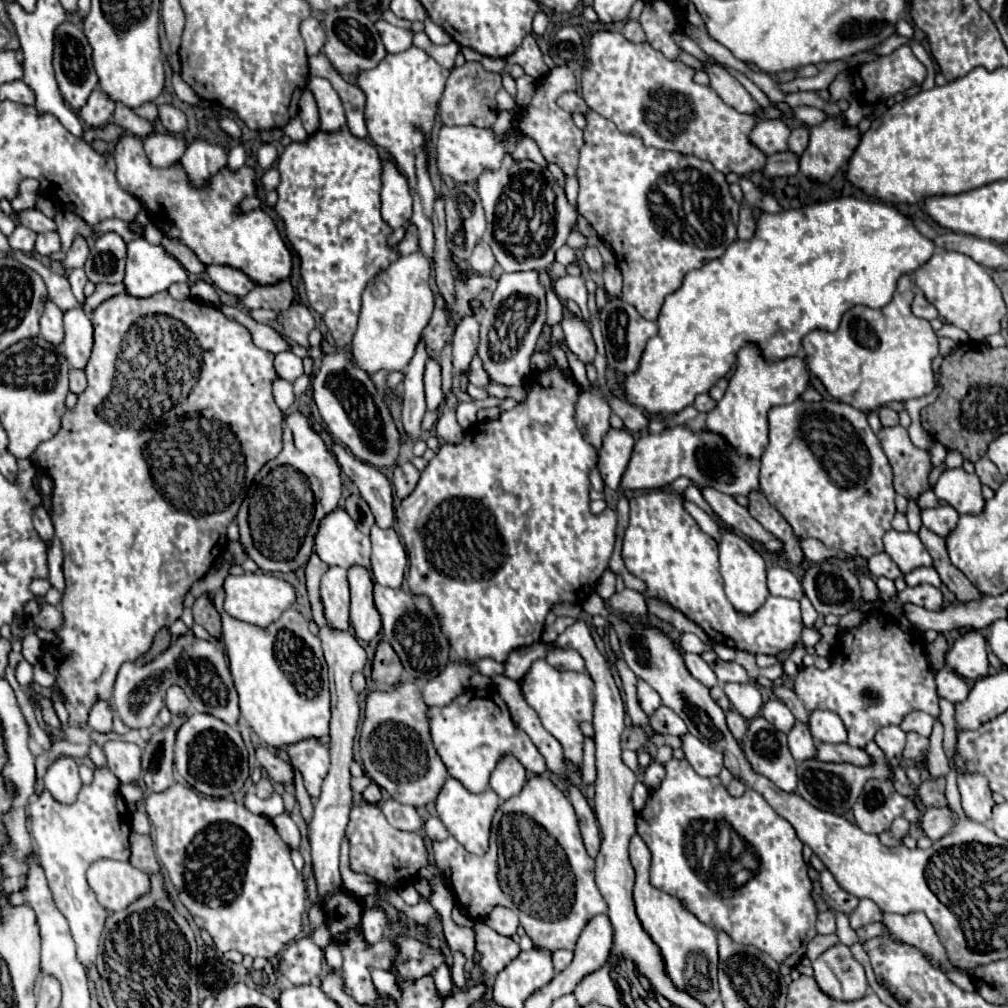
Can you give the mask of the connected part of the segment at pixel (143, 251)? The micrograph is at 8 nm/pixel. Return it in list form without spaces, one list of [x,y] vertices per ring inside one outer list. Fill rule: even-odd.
[[[144,238],[128,242],[124,276],[126,294],[148,298],[168,290],[168,286],[176,282],[188,282],[188,274],[182,264],[164,250],[164,246],[152,246]]]

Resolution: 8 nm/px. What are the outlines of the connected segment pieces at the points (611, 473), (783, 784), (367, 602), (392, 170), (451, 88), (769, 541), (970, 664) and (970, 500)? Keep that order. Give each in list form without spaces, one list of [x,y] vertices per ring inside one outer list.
[[[610,428],[602,440],[598,456],[598,472],[610,490],[620,488],[620,478],[628,466],[634,448],[634,438],[628,430]]]
[[[758,716],[748,726],[742,750],[756,774],[766,776],[784,792],[796,792],[796,760],[792,760],[784,732]]]
[[[352,566],[348,570],[350,582],[350,626],[358,640],[370,642],[378,636],[382,624],[380,614],[372,602],[372,578],[366,568]]]
[[[384,162],[382,174],[382,216],[390,228],[402,228],[412,216],[412,196],[406,178],[398,172],[396,164]]]
[[[466,62],[464,66],[460,68],[452,68],[450,70],[450,76],[446,80],[446,90],[442,94],[442,100],[440,100],[440,118],[446,126],[462,126],[462,124],[474,124],[474,126],[480,126],[480,128],[492,128],[494,122],[496,122],[496,116],[498,116],[498,110],[496,110],[496,92],[502,88],[502,74],[498,72],[488,72],[484,70],[484,66],[480,62]]]
[[[700,488],[704,500],[710,504],[710,508],[716,512],[716,516],[720,516],[728,526],[732,526],[736,532],[744,534],[746,538],[754,540],[754,542],[762,542],[766,550],[770,552],[780,552],[782,544],[770,534],[766,532],[750,514],[746,508],[738,506],[730,496],[724,496],[722,492],[716,492],[716,488]]]
[[[972,630],[954,642],[954,646],[946,652],[944,662],[946,662],[946,668],[962,676],[964,680],[978,680],[988,676],[986,656],[988,652],[986,652],[984,636]]]
[[[948,468],[936,482],[934,492],[960,514],[978,514],[984,508],[980,488],[982,484],[976,474],[968,474],[964,468]]]

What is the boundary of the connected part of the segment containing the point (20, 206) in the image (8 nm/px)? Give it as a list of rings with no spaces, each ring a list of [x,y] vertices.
[[[24,180],[24,182],[20,184],[20,194],[18,194],[18,198],[12,200],[12,210],[14,210],[14,214],[20,214],[22,210],[34,208],[36,196],[38,196],[38,182],[36,182],[36,180]]]

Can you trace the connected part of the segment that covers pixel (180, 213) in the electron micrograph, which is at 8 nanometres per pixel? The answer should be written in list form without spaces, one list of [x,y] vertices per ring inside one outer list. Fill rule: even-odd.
[[[132,134],[118,140],[114,160],[120,186],[144,202],[150,220],[166,236],[182,240],[206,266],[224,264],[238,268],[262,286],[276,284],[278,280],[290,276],[292,256],[280,238],[274,220],[262,208],[256,208],[244,216],[236,214],[238,202],[256,194],[256,176],[252,168],[244,166],[238,172],[222,168],[222,172],[218,172],[208,186],[194,188],[180,164],[166,170],[152,168],[144,154],[142,140]]]

